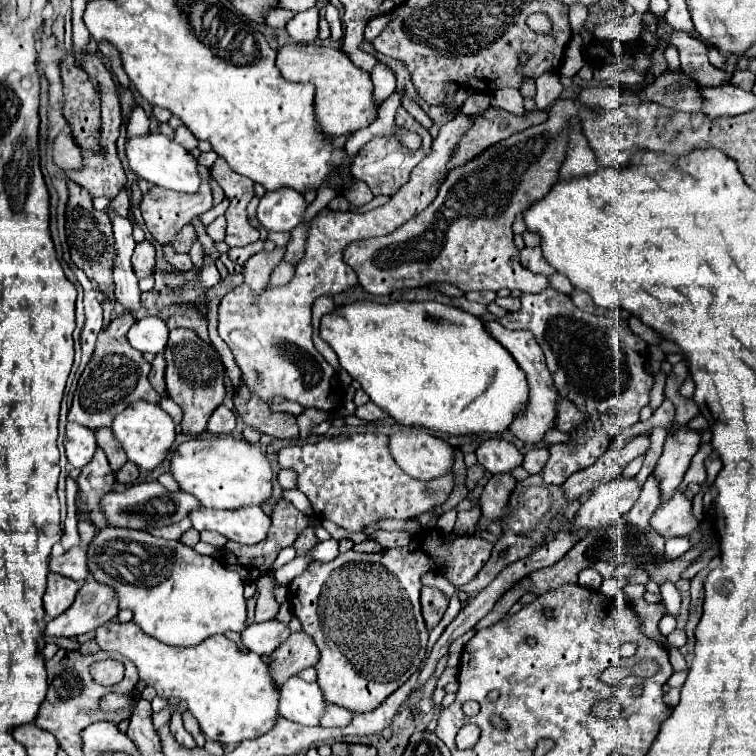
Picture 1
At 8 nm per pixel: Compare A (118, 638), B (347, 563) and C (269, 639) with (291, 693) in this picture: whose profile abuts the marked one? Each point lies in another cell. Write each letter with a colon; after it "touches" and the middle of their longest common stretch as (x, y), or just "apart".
A: touches (278, 701)
B: touches (322, 692)
C: apart

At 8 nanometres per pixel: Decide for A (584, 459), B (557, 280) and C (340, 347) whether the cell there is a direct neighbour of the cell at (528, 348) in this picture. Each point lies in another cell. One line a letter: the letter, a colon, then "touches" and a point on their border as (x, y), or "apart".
A: touches (541, 349)
B: apart
C: touches (518, 366)

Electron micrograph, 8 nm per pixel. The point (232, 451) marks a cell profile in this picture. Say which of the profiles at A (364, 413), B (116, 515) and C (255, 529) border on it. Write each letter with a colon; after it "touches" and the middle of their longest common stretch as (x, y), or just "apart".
A: apart
B: touches (191, 495)
C: touches (230, 509)

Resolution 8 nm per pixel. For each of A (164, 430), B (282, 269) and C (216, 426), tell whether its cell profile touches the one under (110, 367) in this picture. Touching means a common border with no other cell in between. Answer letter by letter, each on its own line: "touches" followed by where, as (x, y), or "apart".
A: touches (132, 403)
B: apart
C: apart

